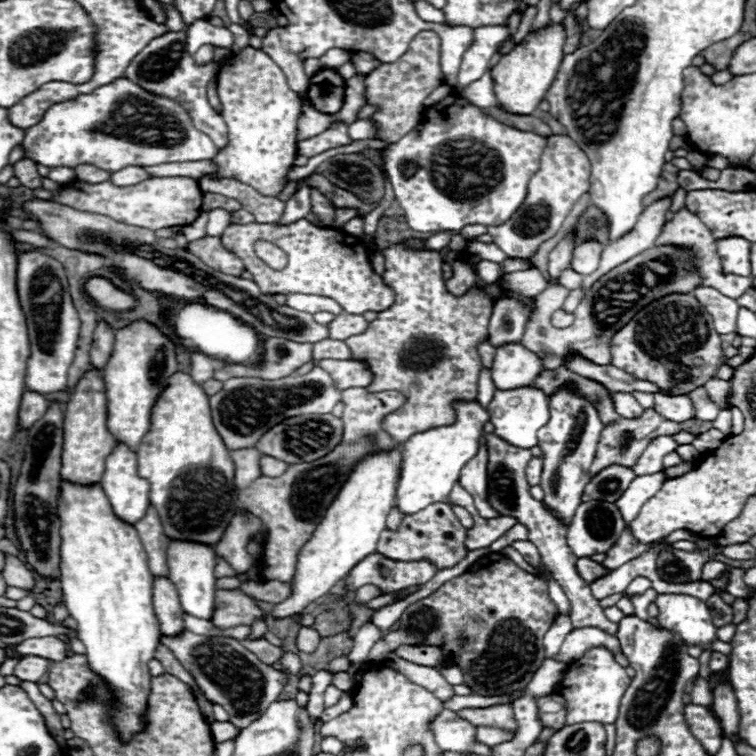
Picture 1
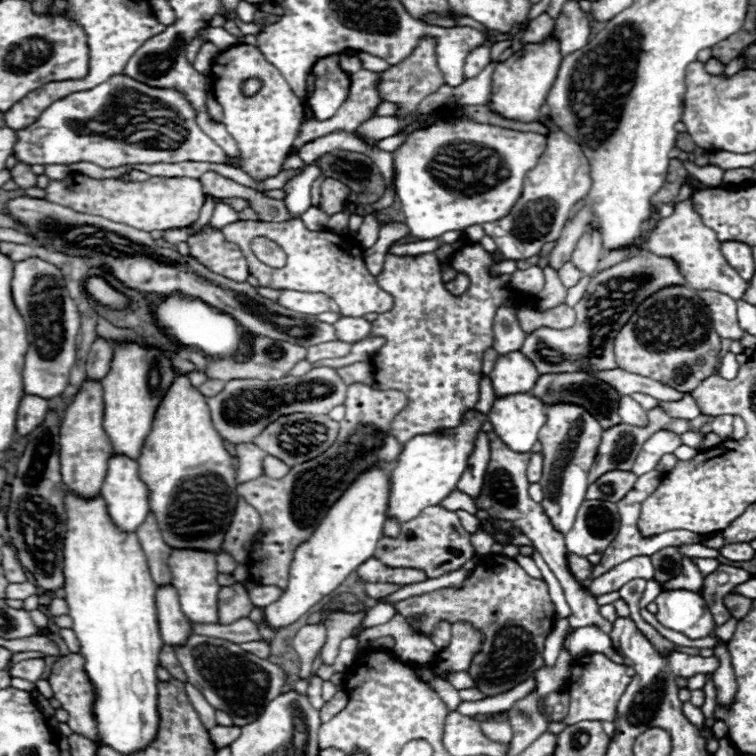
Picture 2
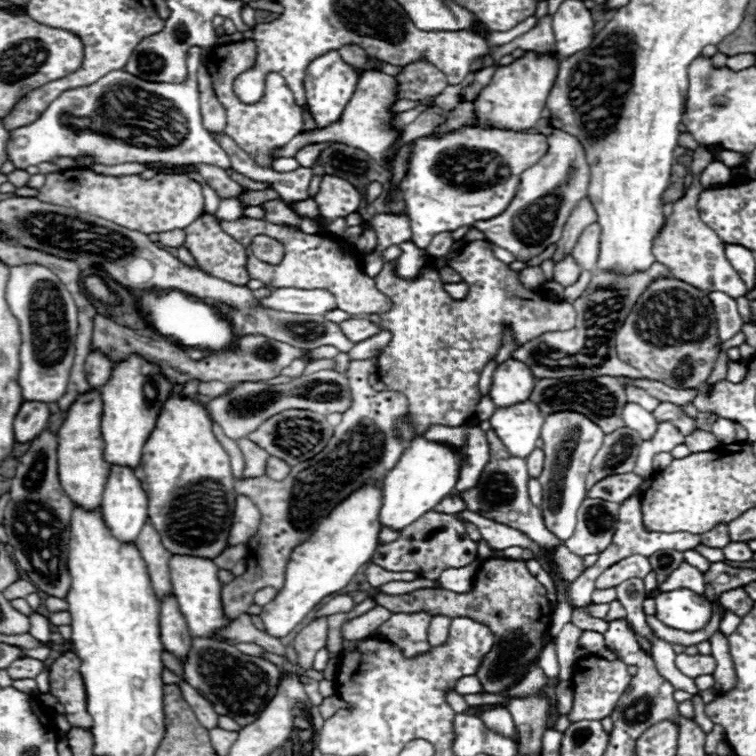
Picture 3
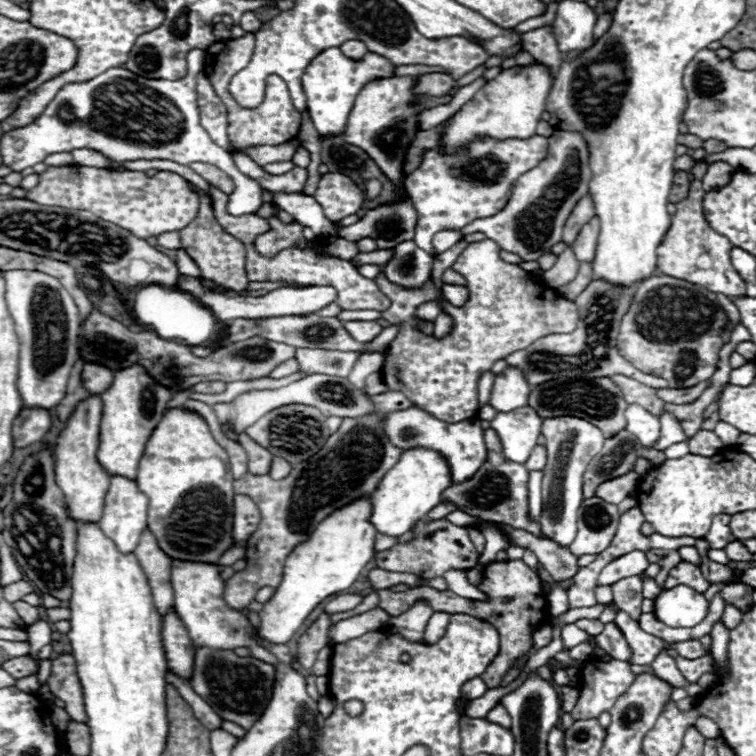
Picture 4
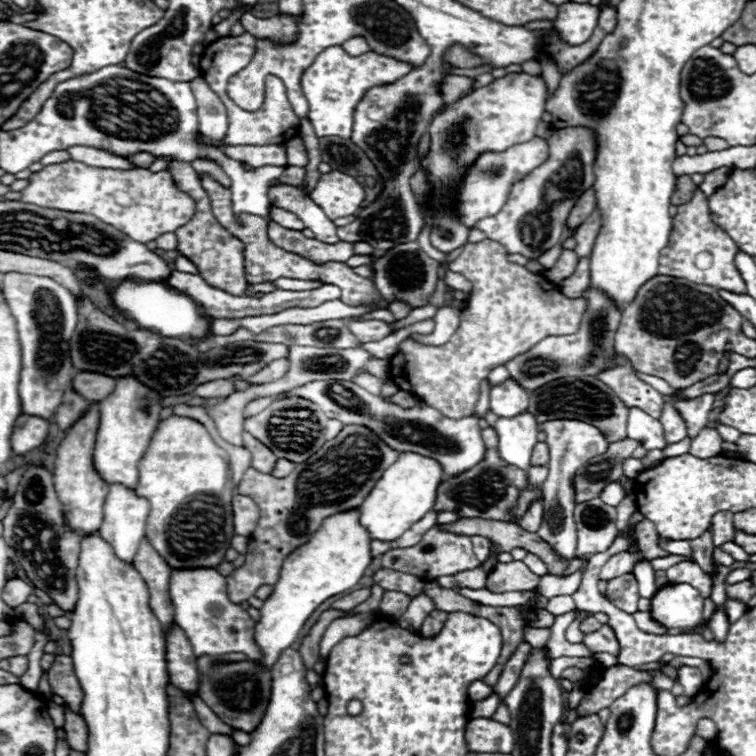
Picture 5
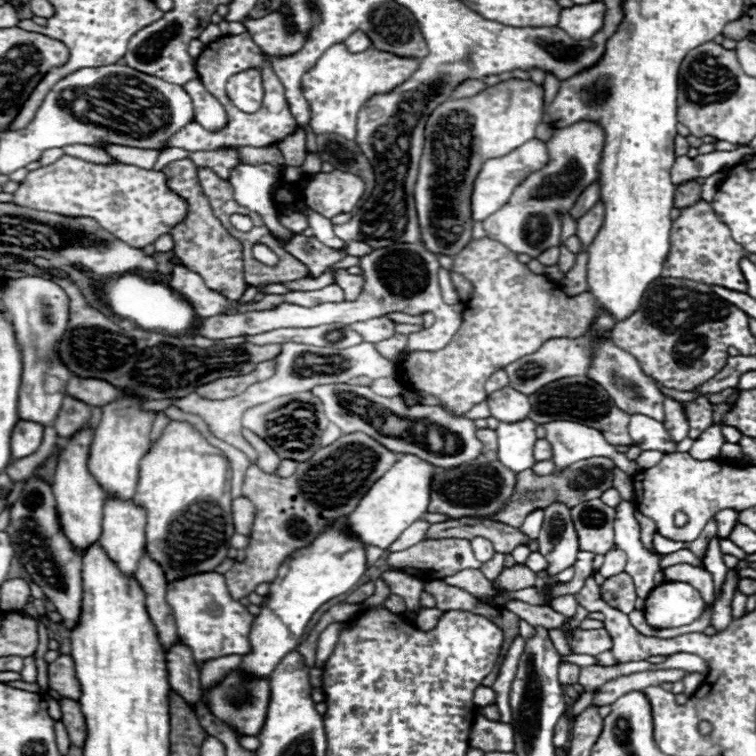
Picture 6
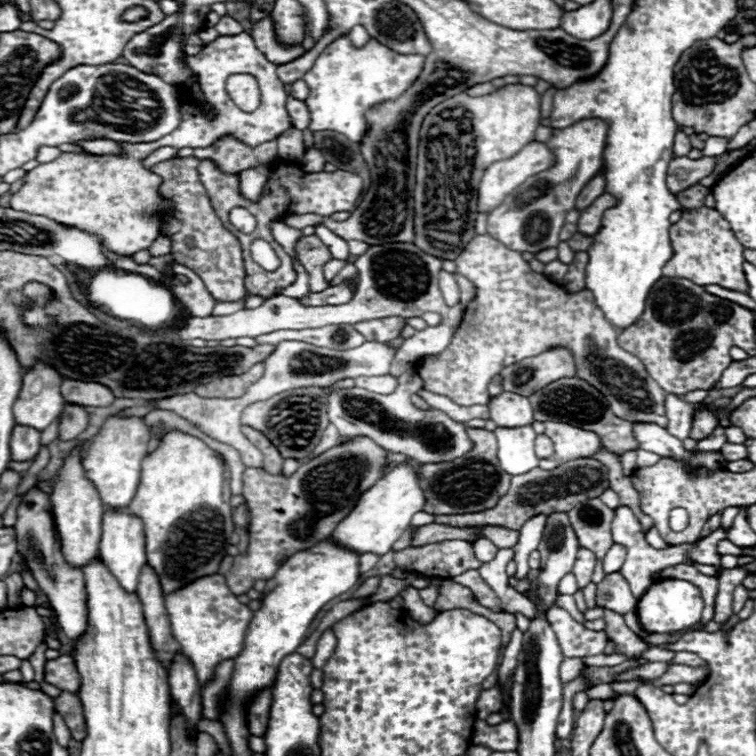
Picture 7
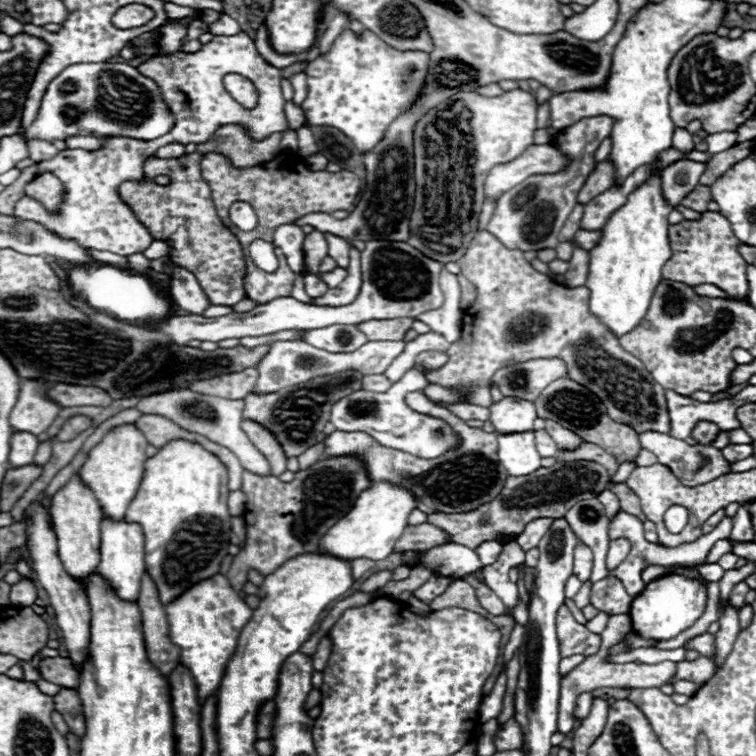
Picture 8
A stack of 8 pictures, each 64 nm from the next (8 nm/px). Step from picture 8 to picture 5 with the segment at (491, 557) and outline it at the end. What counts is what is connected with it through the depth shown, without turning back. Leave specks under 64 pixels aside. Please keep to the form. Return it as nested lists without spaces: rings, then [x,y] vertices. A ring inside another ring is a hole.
[[[474,536],[474,538],[472,538],[472,544],[474,544],[474,554],[476,554],[476,558],[478,558],[480,562],[486,562],[488,556],[490,556],[490,542],[488,542],[486,538]]]

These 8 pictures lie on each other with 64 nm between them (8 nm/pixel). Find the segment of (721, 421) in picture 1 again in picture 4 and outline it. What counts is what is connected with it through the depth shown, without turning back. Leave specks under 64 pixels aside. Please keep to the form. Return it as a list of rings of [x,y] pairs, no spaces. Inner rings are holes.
[[[722,420],[716,424],[714,432],[718,434],[718,438],[720,438],[724,444],[730,444],[730,446],[734,446],[736,438],[740,436],[740,432],[738,432],[732,424],[726,424],[726,422],[722,422]]]

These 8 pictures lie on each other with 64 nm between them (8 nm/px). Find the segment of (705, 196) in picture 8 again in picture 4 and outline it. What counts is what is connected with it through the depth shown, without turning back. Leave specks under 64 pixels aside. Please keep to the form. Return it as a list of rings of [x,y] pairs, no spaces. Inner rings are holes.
[[[676,172],[674,174],[674,186],[672,186],[672,194],[668,196],[670,202],[682,202],[684,198],[688,198],[688,190],[690,190],[690,174],[688,172]]]

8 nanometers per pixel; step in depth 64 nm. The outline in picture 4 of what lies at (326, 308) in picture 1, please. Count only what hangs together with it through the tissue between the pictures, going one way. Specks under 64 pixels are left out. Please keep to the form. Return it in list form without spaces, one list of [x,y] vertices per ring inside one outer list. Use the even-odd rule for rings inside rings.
[[[180,276],[176,282],[176,288],[182,292],[192,294],[202,306],[206,306],[220,322],[230,322],[236,318],[270,318],[270,316],[282,316],[282,314],[304,314],[304,312],[314,312],[324,308],[326,304],[336,300],[336,290],[332,286],[310,286],[310,288],[276,288],[270,290],[266,296],[260,298],[240,298],[234,294],[218,292],[212,288],[206,288],[200,278],[190,278],[190,276]]]

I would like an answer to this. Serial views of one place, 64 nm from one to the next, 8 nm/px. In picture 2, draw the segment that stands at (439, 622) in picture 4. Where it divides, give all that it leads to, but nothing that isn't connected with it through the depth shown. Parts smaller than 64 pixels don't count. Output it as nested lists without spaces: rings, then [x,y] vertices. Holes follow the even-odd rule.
[[[436,626],[434,632],[430,634],[430,640],[434,642],[436,648],[444,648],[450,642],[450,626]]]

